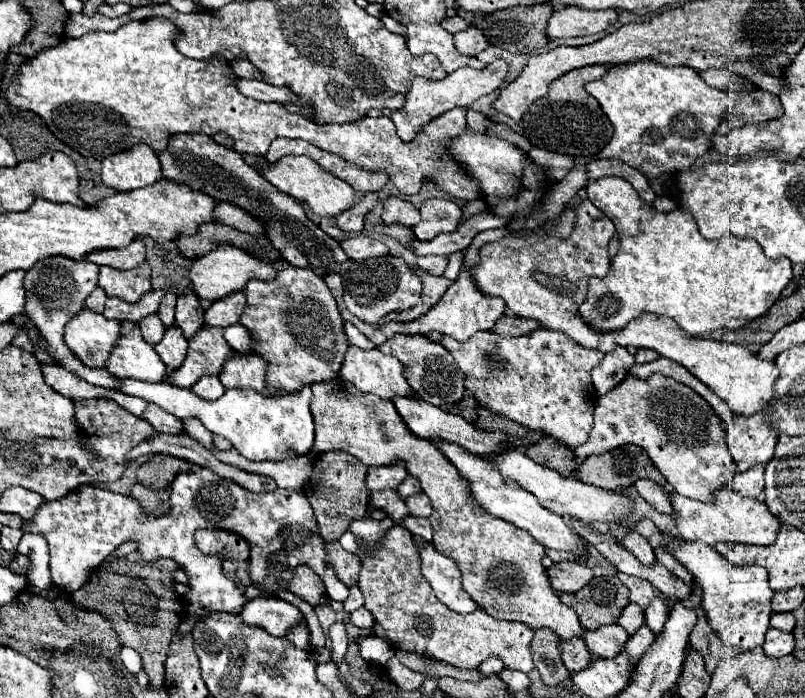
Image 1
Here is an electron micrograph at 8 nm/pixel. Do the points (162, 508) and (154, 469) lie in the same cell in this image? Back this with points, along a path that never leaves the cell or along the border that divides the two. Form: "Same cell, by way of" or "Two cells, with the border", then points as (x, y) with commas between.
Two cells, with the border (139, 482), (144, 487), (152, 488), (155, 490), (169, 488)

